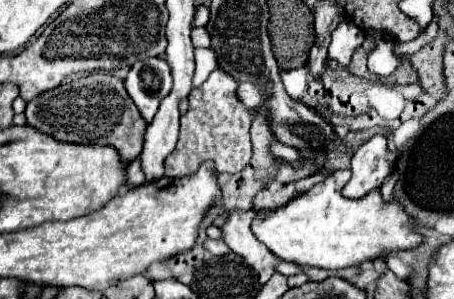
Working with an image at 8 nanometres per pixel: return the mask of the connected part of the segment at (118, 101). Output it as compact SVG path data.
M90 74L84 78L62 82L58 88L40 94L26 106L26 120L30 126L52 134L62 142L78 144L110 144L118 148L122 160L130 164L144 146L146 120L138 114L132 98L128 96L124 82L110 74Z

